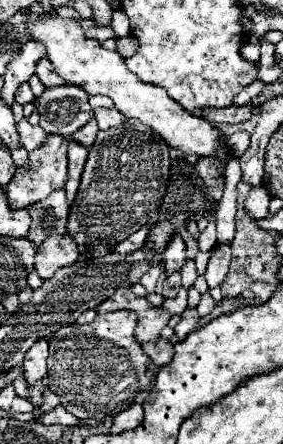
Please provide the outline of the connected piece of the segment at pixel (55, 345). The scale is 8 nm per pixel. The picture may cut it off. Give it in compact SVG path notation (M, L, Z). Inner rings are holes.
M117 310L107 314L97 314L95 320L91 320L85 326L69 324L65 328L59 328L51 334L49 340L49 358L47 358L47 378L49 388L59 396L65 410L77 418L97 418L103 420L105 416L115 416L123 410L127 410L131 404L137 402L141 392L149 392L155 380L153 362L147 358L147 354L141 350L141 344L133 338L133 330L137 324L137 316L131 310ZM113 362L121 362L117 368L117 380L113 380Z

